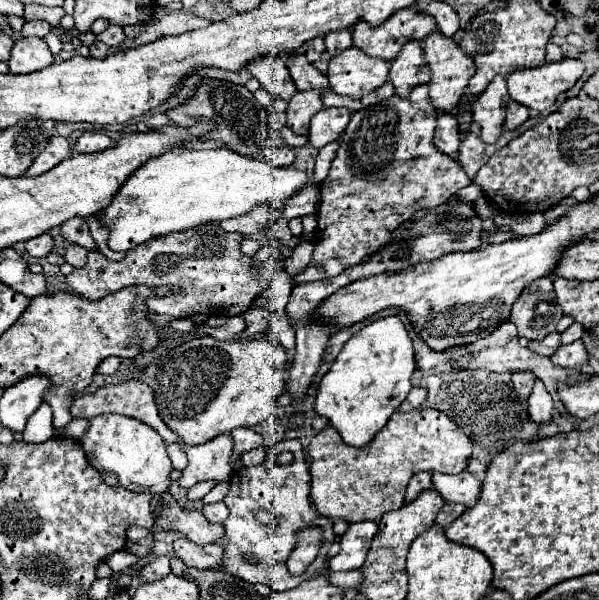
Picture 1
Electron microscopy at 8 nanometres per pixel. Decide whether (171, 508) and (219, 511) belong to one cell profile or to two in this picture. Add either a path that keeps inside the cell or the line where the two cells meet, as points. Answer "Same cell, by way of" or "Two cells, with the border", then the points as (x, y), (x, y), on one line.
Two cells, with the border (202, 511), (204, 513), (204, 516), (208, 519), (208, 522), (211, 522), (212, 524), (223, 524)

